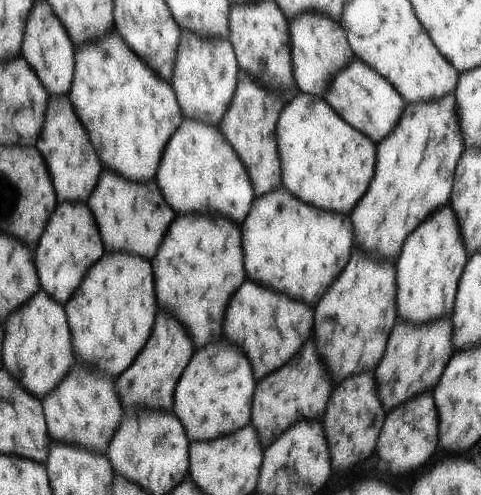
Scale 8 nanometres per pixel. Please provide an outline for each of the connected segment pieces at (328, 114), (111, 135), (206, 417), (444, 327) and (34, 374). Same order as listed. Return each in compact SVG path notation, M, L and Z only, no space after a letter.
M301 92L284 105L276 123L276 140L282 170L282 185L290 194L294 194L298 200L302 200L312 208L348 214L366 194L368 184L374 178L377 144L360 130L352 128L332 106L318 96Z
M118 30L75 48L74 74L68 98L103 168L134 182L154 180L166 142L184 116L174 89L136 54Z
M226 337L193 352L174 391L174 413L184 426L190 444L210 442L244 428L251 421L256 383L250 360Z
M451 316L438 318L426 324L412 324L402 318L396 319L386 345L386 352L374 370L378 398L386 414L404 402L410 402L414 396L424 394L426 390L434 390L455 353L452 334L454 332L452 332Z
M40 286L40 290L22 308L18 308L12 318L6 320L4 329L6 336L3 342L3 363L28 392L36 394L43 401L44 394L48 394L74 364L75 356L65 306L58 304Z

